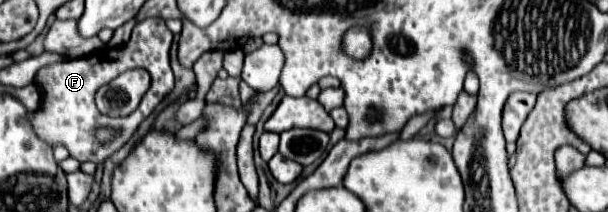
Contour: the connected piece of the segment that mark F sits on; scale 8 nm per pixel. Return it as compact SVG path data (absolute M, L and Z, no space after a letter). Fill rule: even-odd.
M145 18L133 30L129 42L123 46L103 48L103 50L99 50L99 54L73 58L73 60L67 60L61 64L41 68L35 74L35 84L41 86L43 100L35 112L27 114L27 120L33 128L33 132L53 148L59 144L65 146L69 150L69 154L77 160L83 160L83 162L91 160L95 164L101 164L131 138L135 128L155 110L155 106L163 100L163 96L167 96L173 90L175 77L171 66L169 66L169 48L171 48L172 42L173 33L165 26L163 18ZM149 24L157 26L157 32L141 30L141 26L149 26ZM131 68L145 68L151 74L151 88L145 92L139 108L135 112L131 112L129 116L125 116L125 118L103 116L95 106L95 90L99 90L99 86L111 82L113 78L117 78L119 74L123 74L125 70L131 70ZM105 126L117 130L119 134L107 144L97 144L95 132Z

